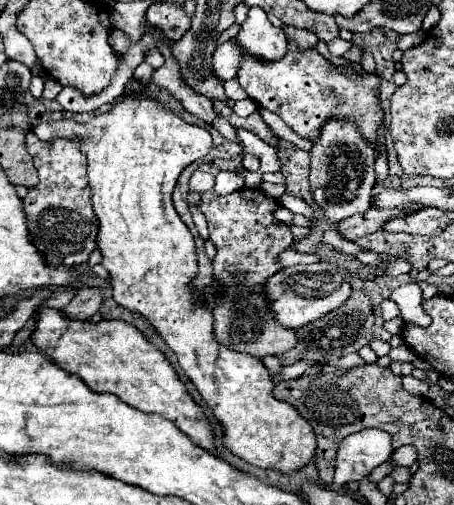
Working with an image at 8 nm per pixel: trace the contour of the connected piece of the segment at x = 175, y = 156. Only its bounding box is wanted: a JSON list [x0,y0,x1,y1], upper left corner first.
[34,96,316,474]

